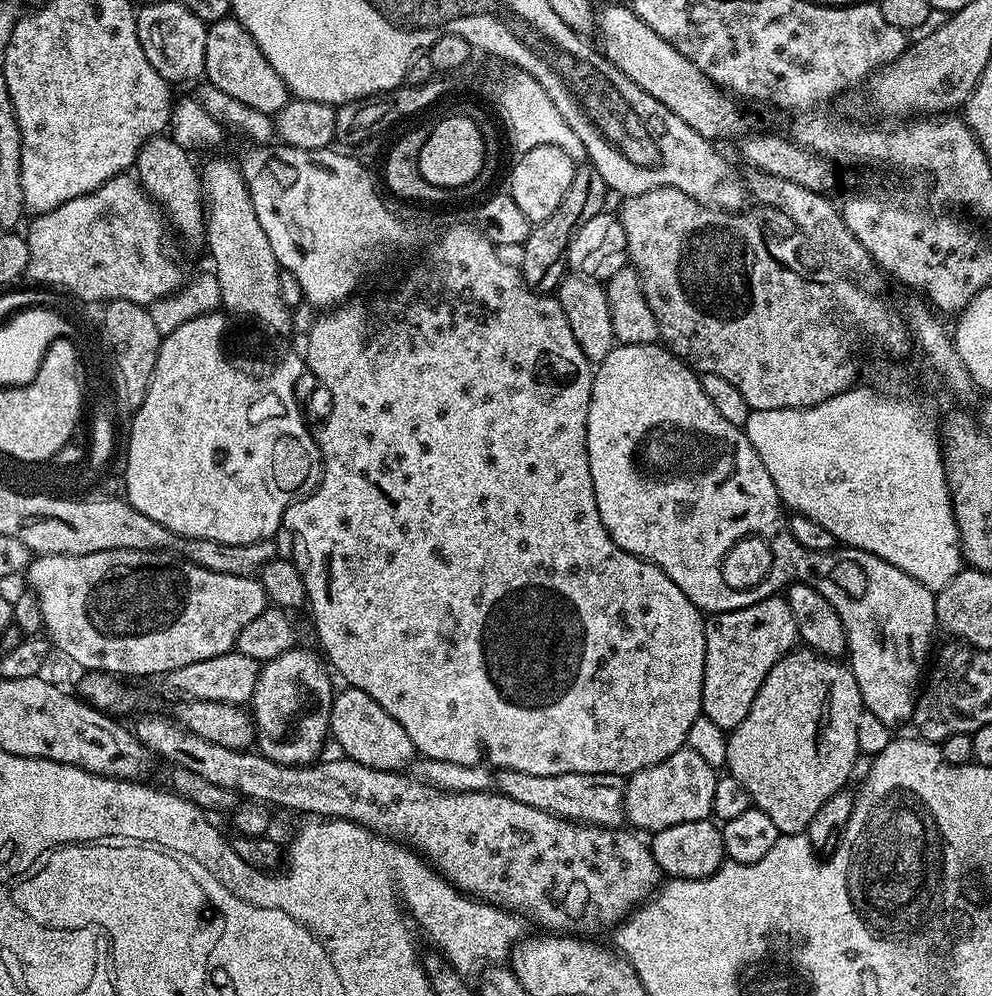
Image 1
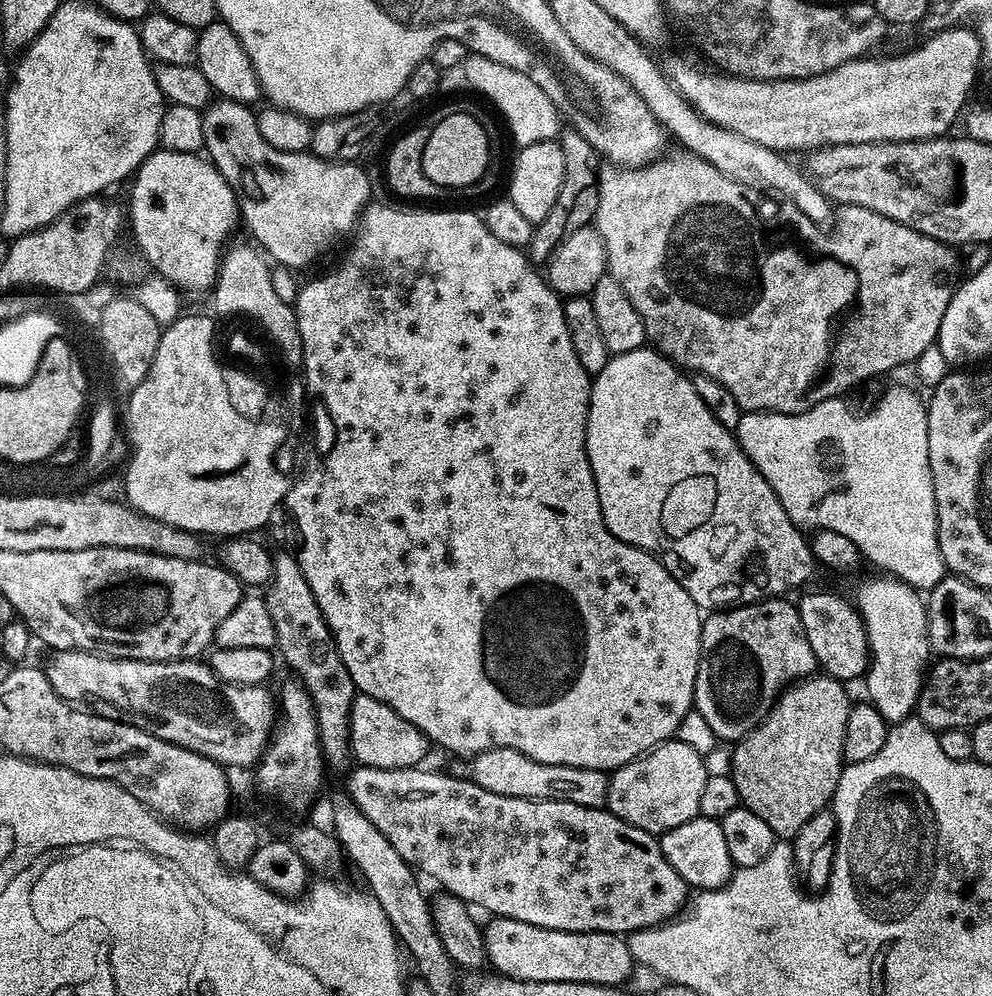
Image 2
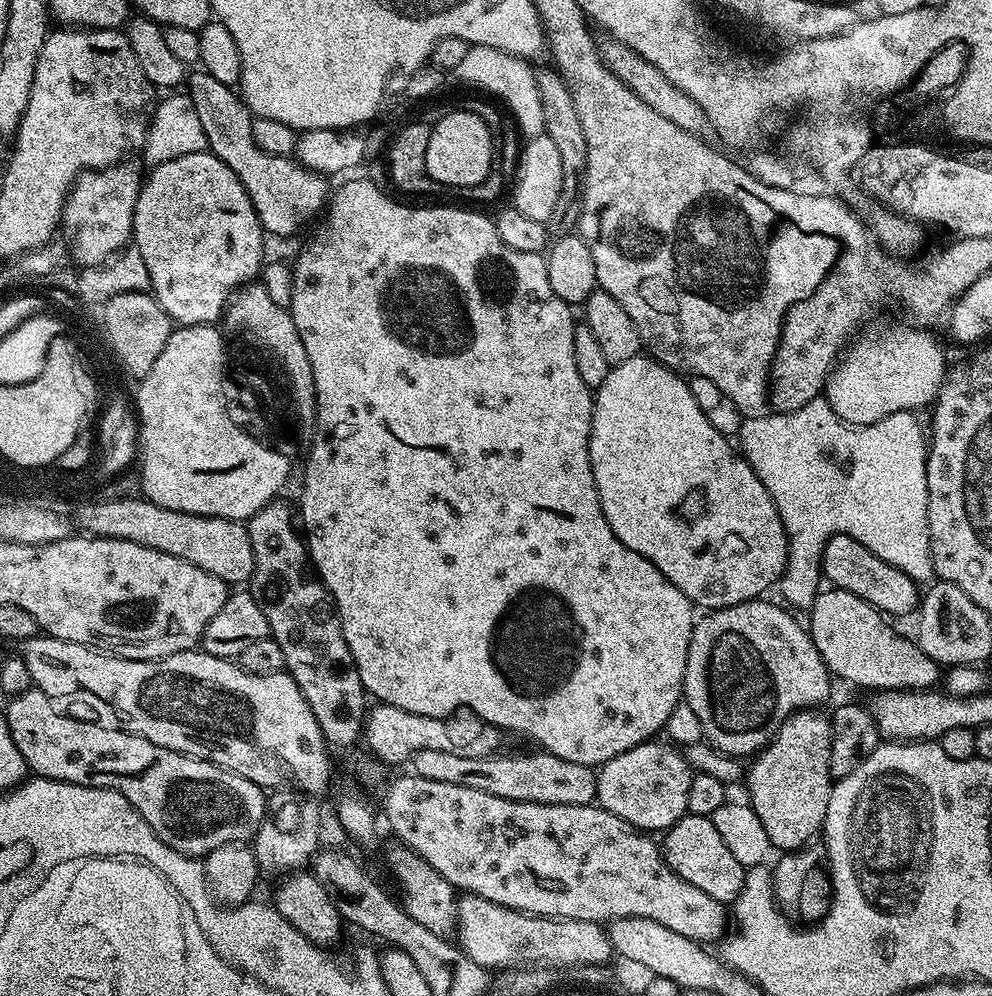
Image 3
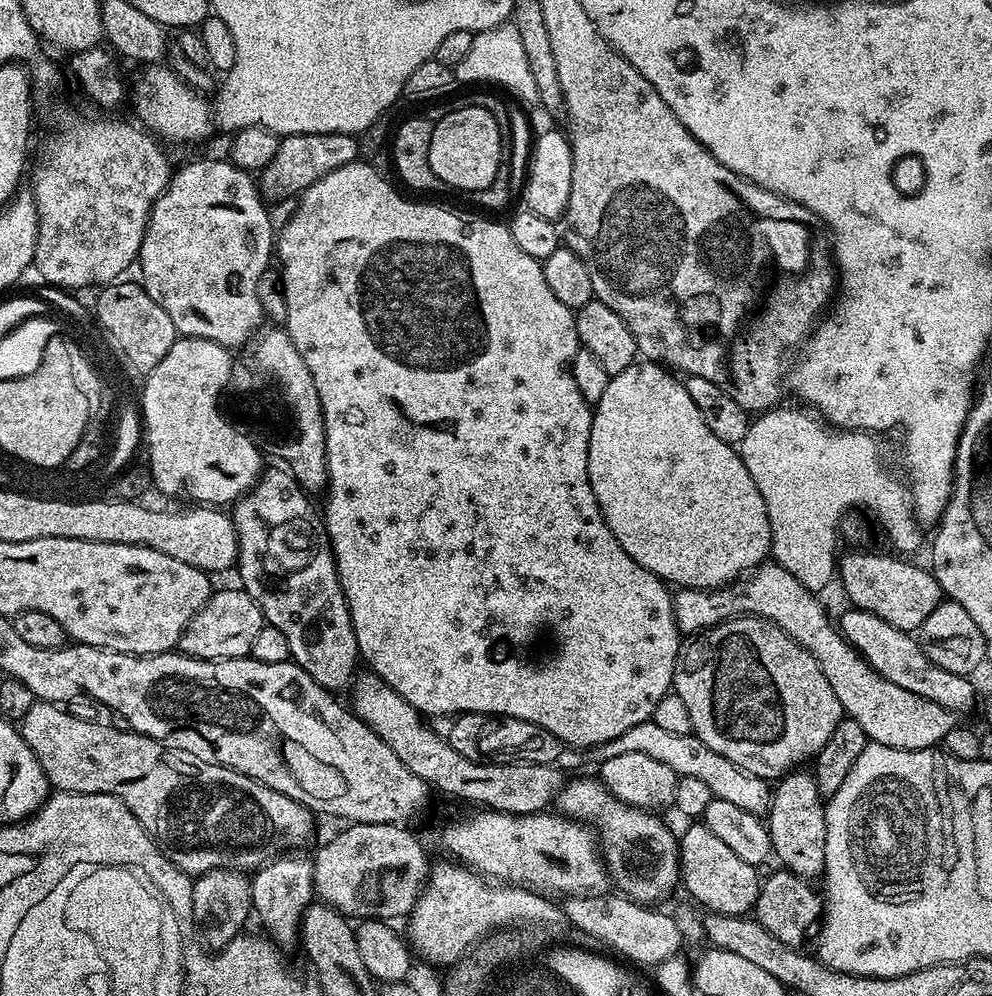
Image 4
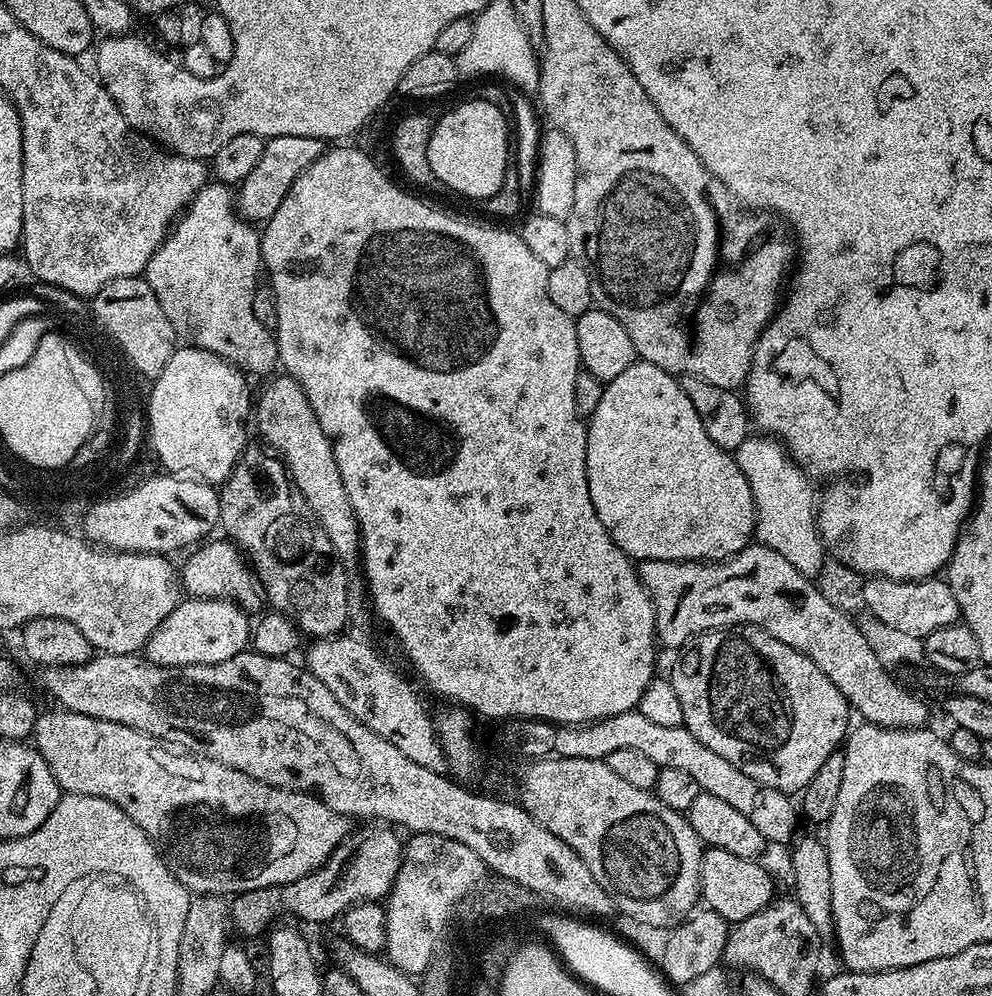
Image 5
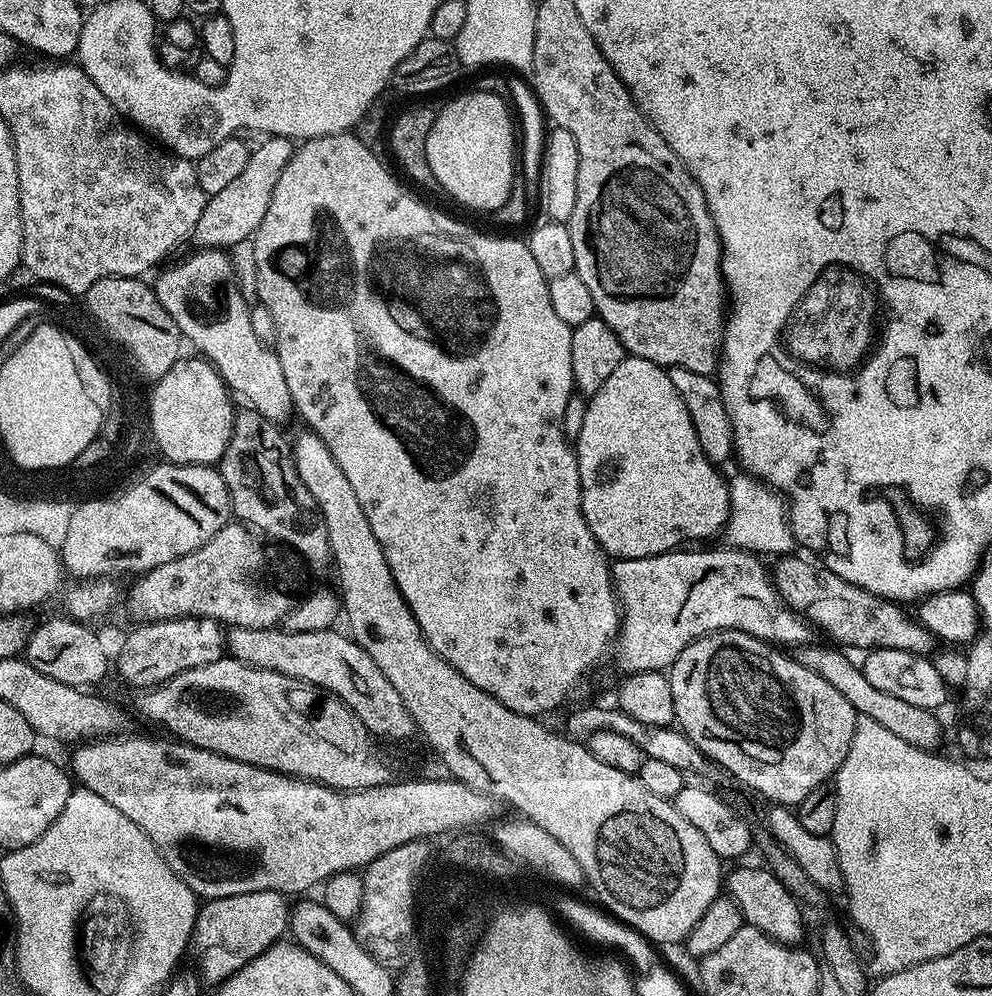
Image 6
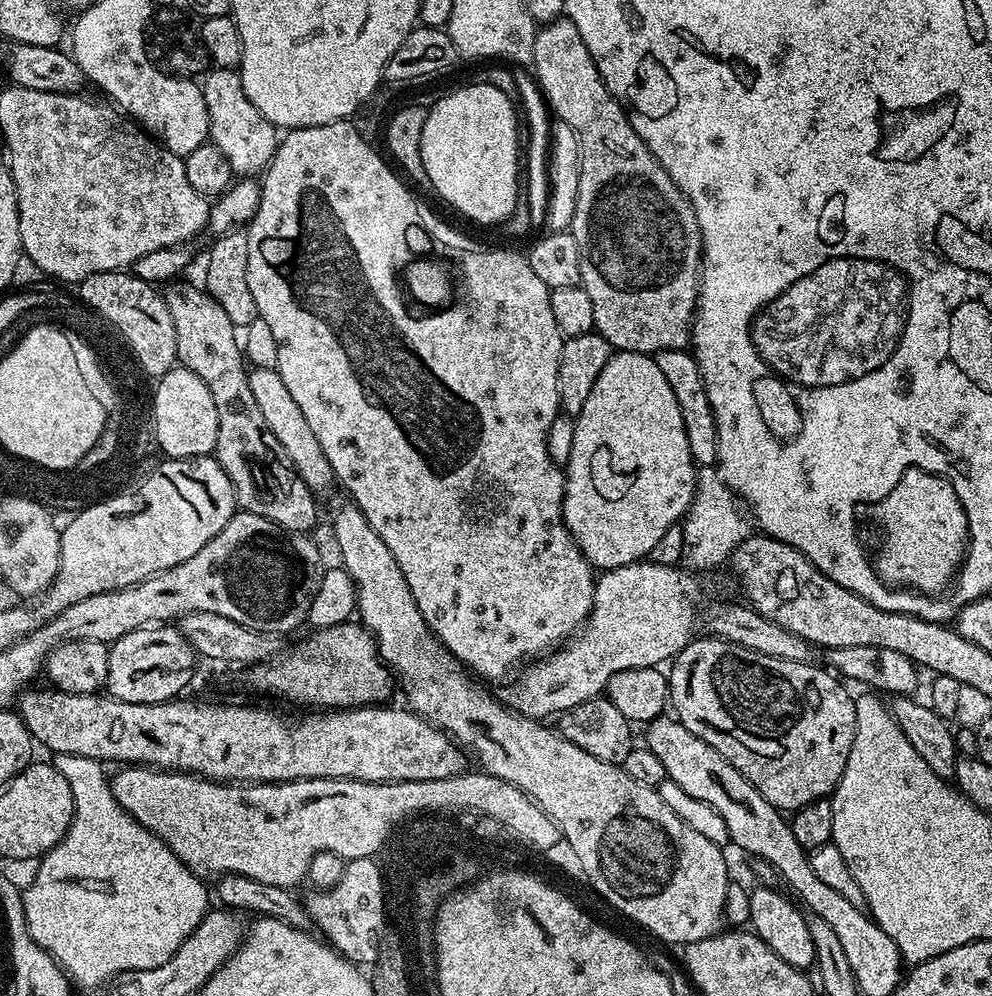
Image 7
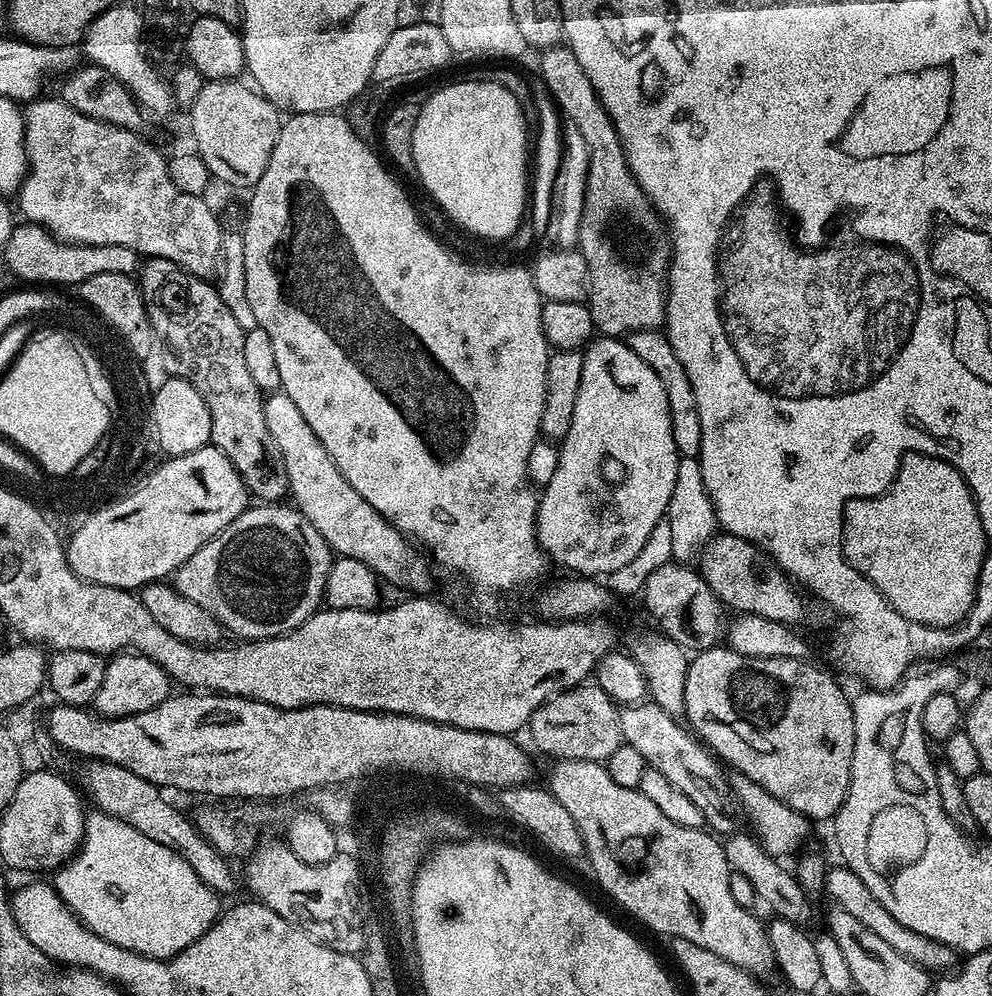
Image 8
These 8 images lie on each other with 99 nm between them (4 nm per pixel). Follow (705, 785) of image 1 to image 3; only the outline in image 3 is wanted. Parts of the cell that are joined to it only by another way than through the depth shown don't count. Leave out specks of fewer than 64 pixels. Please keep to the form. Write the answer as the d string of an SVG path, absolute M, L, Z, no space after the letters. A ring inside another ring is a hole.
M668 742L656 743L634 746L618 754L618 758L610 758L610 762L599 765L596 772L595 803L610 814L618 814L618 818L630 822L630 826L649 834L663 833L686 815L690 782L694 775L683 751Z

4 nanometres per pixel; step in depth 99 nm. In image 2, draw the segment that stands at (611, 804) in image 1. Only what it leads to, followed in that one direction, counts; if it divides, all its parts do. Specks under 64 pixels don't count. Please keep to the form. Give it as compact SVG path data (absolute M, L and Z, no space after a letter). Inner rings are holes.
M491 748L471 757L467 762L456 762L450 768L451 775L467 778L490 790L494 794L506 794L510 798L522 798L523 800L565 800L566 802L578 802L578 806L590 806L591 808L603 808L608 802L608 778L609 773L590 770L582 766L554 766L546 762L538 762L509 748Z

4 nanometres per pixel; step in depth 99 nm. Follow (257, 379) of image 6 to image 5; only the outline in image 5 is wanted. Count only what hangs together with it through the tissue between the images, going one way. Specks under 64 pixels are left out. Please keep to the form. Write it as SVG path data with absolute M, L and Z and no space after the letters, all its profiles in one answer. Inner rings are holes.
M209 182L172 225L142 276L181 341L218 354L245 374L267 377L277 367L278 357L275 335L254 315L252 299L262 261L260 232L252 228L234 207L233 189Z

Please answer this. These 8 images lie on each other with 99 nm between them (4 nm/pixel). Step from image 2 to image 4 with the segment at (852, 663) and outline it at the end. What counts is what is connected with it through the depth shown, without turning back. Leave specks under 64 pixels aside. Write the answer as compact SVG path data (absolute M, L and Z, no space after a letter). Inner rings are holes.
M849 607L847 611L841 614L840 620L838 616L838 630L846 642L850 642L852 649L864 657L875 672L882 674L882 678L894 682L894 686L902 686L902 690L910 690L910 694L930 698L930 702L938 702L938 706L946 706L946 710L957 714L968 712L975 706L976 688L971 684L973 681L932 664L913 633L898 630L890 626L890 622L882 622L882 618L861 608Z

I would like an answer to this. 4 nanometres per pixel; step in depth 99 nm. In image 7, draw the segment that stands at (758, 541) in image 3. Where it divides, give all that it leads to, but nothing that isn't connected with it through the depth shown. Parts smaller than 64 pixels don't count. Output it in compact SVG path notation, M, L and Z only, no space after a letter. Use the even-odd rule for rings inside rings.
M617 351L606 362L606 366L602 366L602 374L598 374L598 382L594 382L594 390L590 390L590 398L586 398L582 410L574 419L576 422L574 450L570 450L570 458L566 465L562 502L562 519L566 530L572 535L572 541L579 546L588 563L596 570L626 566L651 557L666 530L683 521L684 513L688 511L696 493L698 465L692 460L690 442L686 442L686 426L682 426L682 410L678 410L678 398L674 398L674 390L670 390L670 382L666 382L666 377L662 374L662 370L658 370L655 359L651 355L643 352Z

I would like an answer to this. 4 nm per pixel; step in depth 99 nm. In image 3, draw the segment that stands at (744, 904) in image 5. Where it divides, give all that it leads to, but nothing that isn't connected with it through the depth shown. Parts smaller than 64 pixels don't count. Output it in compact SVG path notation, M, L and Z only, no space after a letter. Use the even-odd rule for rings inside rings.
M684 815L674 827L667 829L662 836L664 861L671 866L690 886L710 894L718 903L728 906L738 898L744 885L745 868L730 854L726 842L714 830L714 822L706 816Z

